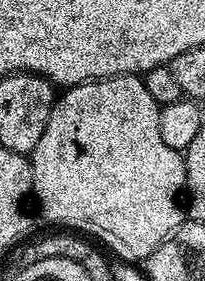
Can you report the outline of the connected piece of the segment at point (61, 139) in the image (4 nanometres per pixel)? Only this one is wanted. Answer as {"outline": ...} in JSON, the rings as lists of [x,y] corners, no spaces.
{"outline":[[[115,75],[109,79],[93,79],[91,83],[80,83],[77,87],[67,88],[57,98],[55,105],[52,106],[50,121],[46,121],[46,129],[42,129],[42,137],[38,137],[38,145],[32,150],[30,156],[32,195],[34,196],[34,203],[36,199],[37,205],[40,206],[45,221],[48,223],[61,223],[64,226],[61,228],[75,229],[80,233],[96,231],[97,237],[95,236],[95,238],[101,244],[109,243],[113,251],[111,251],[111,254],[113,256],[116,254],[117,260],[138,261],[136,259],[140,259],[140,261],[147,261],[154,253],[154,249],[165,243],[186,222],[186,211],[182,206],[182,196],[186,191],[184,185],[186,165],[184,164],[183,154],[170,149],[170,145],[166,145],[166,141],[162,141],[162,128],[158,125],[160,109],[161,104],[156,103],[154,97],[150,97],[143,78],[139,75]]]}

